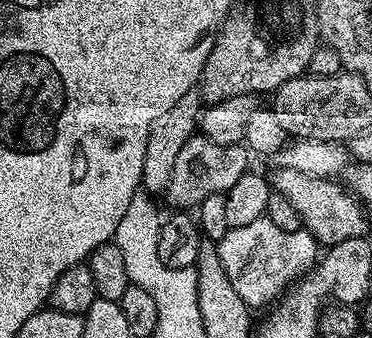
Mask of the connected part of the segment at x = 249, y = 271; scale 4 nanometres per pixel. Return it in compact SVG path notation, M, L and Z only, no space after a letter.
M267 217L252 220L252 224L244 224L244 228L231 226L230 231L216 245L220 260L224 264L224 272L228 272L228 280L232 280L232 288L236 288L236 292L240 292L240 300L244 300L246 305L251 308L266 305L269 307L277 302L307 270L317 263L320 257L318 241L306 229L284 232L284 228L278 228Z

